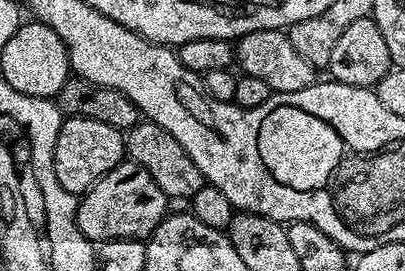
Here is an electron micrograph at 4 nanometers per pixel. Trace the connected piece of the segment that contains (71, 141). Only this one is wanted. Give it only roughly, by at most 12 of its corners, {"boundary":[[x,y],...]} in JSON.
{"boundary":[[92,118],[63,119],[56,178],[86,192],[126,156],[119,129]]}

